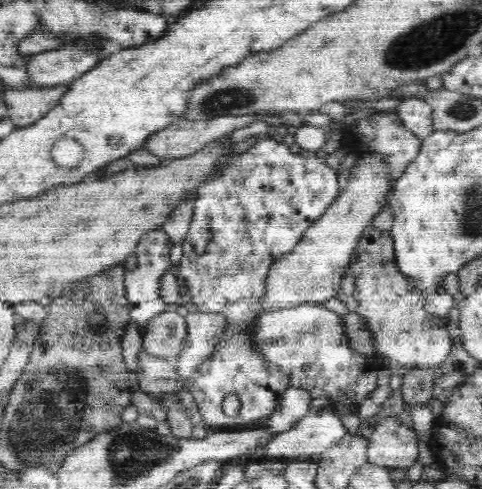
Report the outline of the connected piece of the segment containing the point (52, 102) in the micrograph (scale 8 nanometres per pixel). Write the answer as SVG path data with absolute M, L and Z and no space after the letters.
M72 83L53 87L28 85L22 88L8 87L4 91L10 119L16 127L30 124L44 116L48 109L54 108L58 101L72 88Z

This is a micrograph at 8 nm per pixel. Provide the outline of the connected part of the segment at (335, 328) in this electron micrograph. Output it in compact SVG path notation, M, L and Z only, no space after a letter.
M305 302L271 310L260 316L254 335L264 355L288 372L292 386L306 389L313 398L327 396L333 405L348 405L350 401L344 400L340 388L344 388L344 384L356 374L362 374L368 366L364 354L356 351L350 343L344 315L330 310L324 303Z

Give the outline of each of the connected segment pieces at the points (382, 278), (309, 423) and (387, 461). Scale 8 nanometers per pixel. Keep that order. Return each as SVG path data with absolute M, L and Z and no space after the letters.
M370 225L352 255L343 285L337 295L350 311L368 317L378 350L397 365L409 368L435 368L448 360L456 346L452 333L452 319L436 315L426 309L426 292L417 290L414 277L400 271L396 264L394 241L391 231L379 230Z
M332 407L323 408L314 414L304 416L291 430L282 432L275 437L275 440L261 451L256 451L253 459L258 460L267 456L267 458L278 458L280 460L297 460L300 458L314 459L322 452L326 452L334 444L341 442L346 436L349 436L348 428L344 426L342 418Z
M382 419L367 442L367 460L380 466L408 470L417 461L419 437L402 422Z

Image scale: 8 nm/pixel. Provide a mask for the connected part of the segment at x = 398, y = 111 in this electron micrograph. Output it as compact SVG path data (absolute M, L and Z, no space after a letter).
M410 95L400 98L400 102L393 109L394 114L401 120L401 123L412 131L418 138L429 135L431 130L432 105L428 101Z

